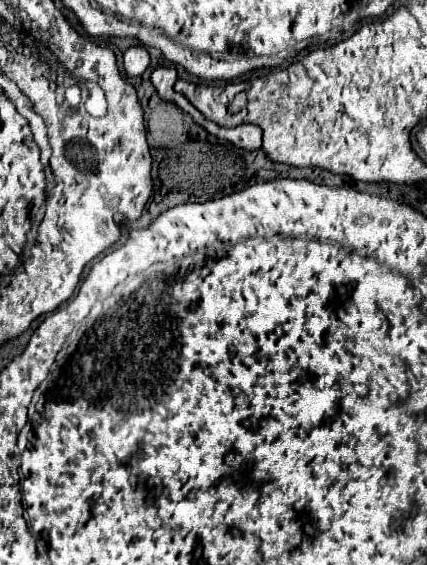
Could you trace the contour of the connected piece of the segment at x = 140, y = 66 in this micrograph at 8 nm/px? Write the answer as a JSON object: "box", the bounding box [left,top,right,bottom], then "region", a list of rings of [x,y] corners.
{"box":[124,45,150,77],"region":[[[142,45],[128,47],[128,49],[124,51],[124,67],[126,67],[126,73],[128,73],[130,77],[142,75],[142,73],[148,69],[148,63],[150,63],[148,51],[146,51]]]}

